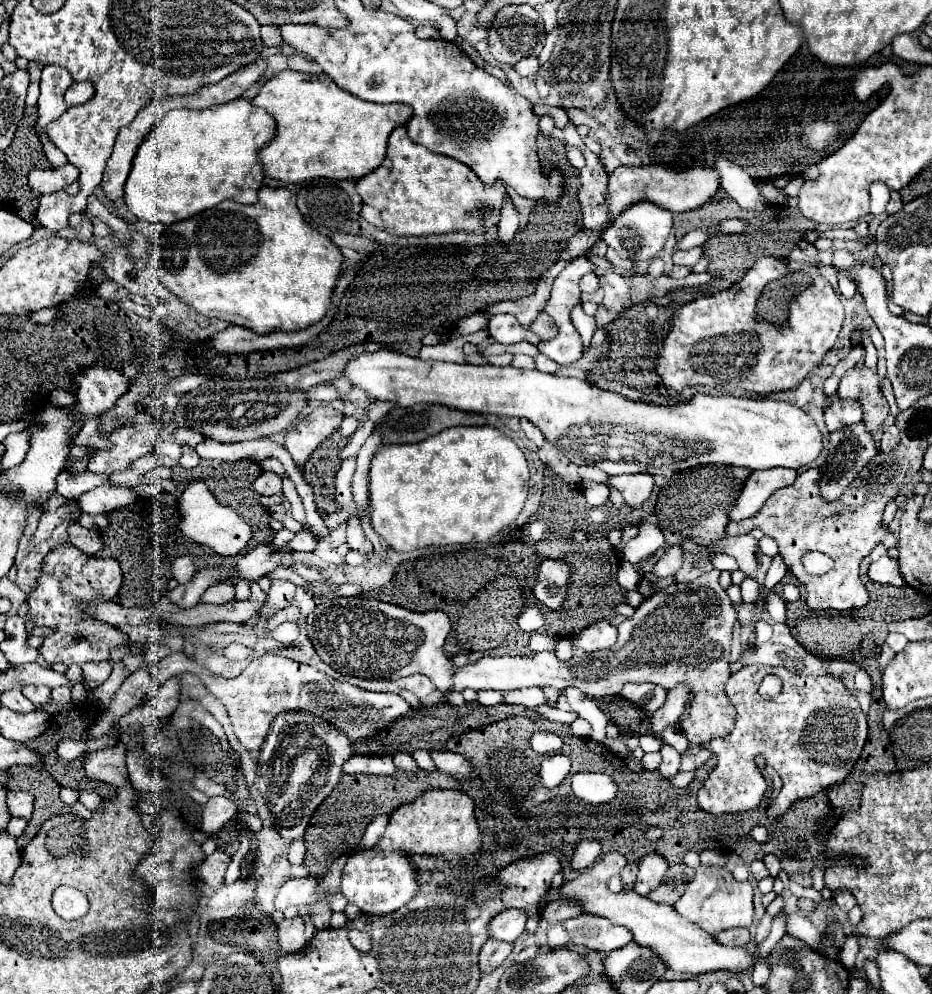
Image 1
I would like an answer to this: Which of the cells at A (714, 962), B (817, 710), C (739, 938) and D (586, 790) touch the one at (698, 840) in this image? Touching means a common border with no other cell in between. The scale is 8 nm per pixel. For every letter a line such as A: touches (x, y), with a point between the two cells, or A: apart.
A: touches (617, 852)
B: touches (716, 814)
C: apart
D: touches (597, 772)

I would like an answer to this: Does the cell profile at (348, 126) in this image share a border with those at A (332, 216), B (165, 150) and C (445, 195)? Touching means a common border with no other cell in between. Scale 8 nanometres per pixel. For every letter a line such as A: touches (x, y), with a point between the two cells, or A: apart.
A: touches (328, 178)
B: touches (269, 139)
C: touches (385, 153)

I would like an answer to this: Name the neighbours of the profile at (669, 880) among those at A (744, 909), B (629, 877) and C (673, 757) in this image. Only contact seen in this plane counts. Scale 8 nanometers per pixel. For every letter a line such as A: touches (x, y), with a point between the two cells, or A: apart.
A: touches (683, 891)
B: apart
C: apart

